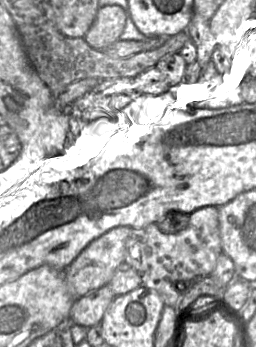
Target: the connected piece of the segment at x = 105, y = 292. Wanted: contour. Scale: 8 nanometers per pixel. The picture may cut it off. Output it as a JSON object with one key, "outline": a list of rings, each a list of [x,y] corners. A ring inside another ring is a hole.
{"outline":[[[108,285],[75,298],[69,314],[70,322],[85,328],[99,325],[114,298]]]}

